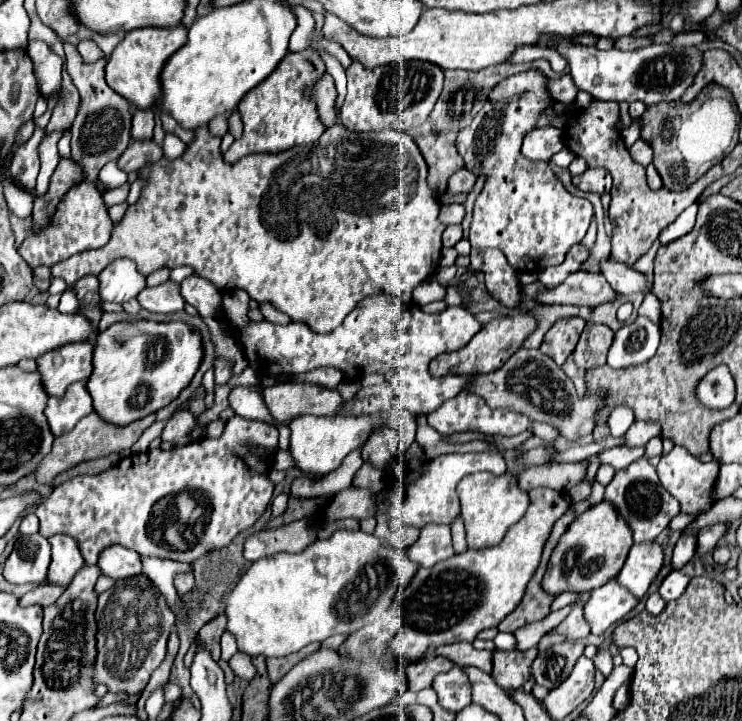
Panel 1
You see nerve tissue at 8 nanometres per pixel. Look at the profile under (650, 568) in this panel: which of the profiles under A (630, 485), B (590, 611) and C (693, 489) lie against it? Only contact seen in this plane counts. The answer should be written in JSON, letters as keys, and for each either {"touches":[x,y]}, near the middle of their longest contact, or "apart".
{"A":{"touches":[643,542]},"B":{"touches":[626,589]},"C":"apart"}

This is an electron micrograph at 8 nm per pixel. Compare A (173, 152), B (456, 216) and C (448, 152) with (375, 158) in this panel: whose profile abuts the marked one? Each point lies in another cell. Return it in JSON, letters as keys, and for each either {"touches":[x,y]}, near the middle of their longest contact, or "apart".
{"A":{"touches":[178,157]},"B":{"touches":[438,217]},"C":{"touches":[427,168]}}

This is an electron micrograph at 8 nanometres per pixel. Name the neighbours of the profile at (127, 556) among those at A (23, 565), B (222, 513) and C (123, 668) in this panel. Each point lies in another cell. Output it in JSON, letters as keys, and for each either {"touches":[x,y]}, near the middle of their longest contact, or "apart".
{"A":"apart","B":{"touches":[119,545]},"C":{"touches":[128,577]}}

